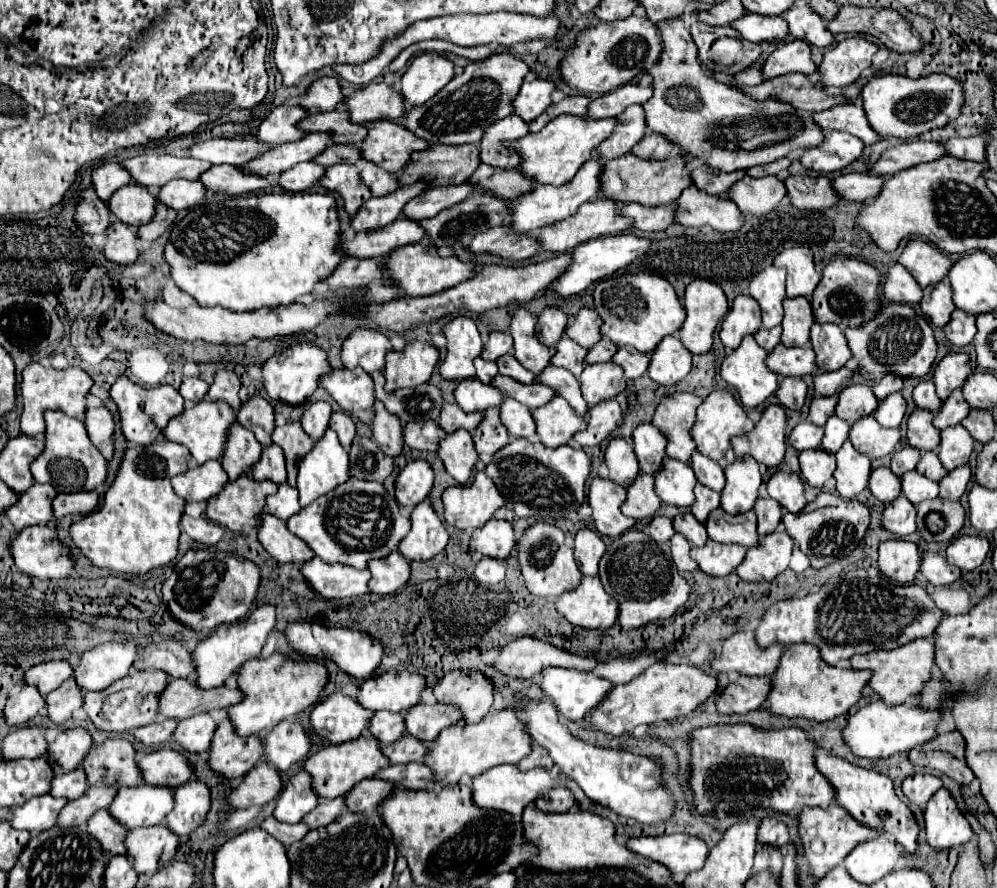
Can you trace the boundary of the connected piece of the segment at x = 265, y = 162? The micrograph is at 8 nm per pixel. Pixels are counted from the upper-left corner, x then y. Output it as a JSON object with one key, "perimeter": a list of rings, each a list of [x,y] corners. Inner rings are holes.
{"perimeter":[[[309,133],[301,141],[275,145],[269,153],[265,153],[259,159],[251,161],[249,165],[243,165],[243,171],[253,169],[259,175],[271,175],[275,179],[279,173],[291,169],[295,163],[303,163],[303,161],[315,159],[331,143],[333,141],[331,141],[329,133]]]}

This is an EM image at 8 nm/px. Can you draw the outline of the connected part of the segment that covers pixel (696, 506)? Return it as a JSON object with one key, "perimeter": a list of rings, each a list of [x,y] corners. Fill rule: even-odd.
{"perimeter":[[[697,483],[695,485],[695,503],[691,505],[691,513],[695,515],[695,519],[699,519],[701,523],[707,519],[707,515],[719,507],[719,493],[711,491],[709,487]]]}

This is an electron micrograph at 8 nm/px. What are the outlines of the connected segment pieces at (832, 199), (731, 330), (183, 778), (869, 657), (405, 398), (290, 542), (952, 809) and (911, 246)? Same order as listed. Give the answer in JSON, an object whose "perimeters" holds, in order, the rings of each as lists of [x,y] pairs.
{"perimeters":[[[[791,175],[785,179],[785,185],[793,207],[797,209],[821,211],[835,207],[841,201],[831,185],[831,179],[823,175]]],[[[749,295],[735,297],[723,325],[719,331],[719,337],[725,345],[725,349],[739,347],[743,335],[753,335],[761,327],[761,309]]],[[[157,749],[139,761],[143,779],[149,785],[179,787],[195,777],[191,761],[175,749]]],[[[915,639],[893,651],[875,651],[875,653],[851,657],[853,669],[871,669],[873,671],[869,687],[879,697],[883,697],[883,701],[887,705],[901,705],[909,697],[921,695],[923,685],[933,677],[933,665],[935,665],[935,641],[933,639]]],[[[373,371],[371,373],[375,383],[375,397],[385,405],[385,409],[393,415],[397,415],[403,423],[407,421],[437,421],[439,411],[443,405],[443,397],[437,387],[423,383],[415,389],[399,389],[387,393],[383,389],[383,373]]],[[[261,513],[259,519],[261,519],[257,529],[259,543],[273,559],[277,559],[279,563],[293,561],[301,565],[313,557],[313,551],[307,547],[307,543],[303,543],[297,535],[291,535],[291,531],[287,531],[283,519],[277,519],[275,515],[269,513]]],[[[941,787],[925,807],[927,843],[933,847],[959,847],[971,839],[973,831],[951,791]]],[[[921,239],[909,241],[897,263],[901,263],[911,275],[915,275],[915,281],[921,287],[941,281],[951,267],[951,259],[945,253]]]]}

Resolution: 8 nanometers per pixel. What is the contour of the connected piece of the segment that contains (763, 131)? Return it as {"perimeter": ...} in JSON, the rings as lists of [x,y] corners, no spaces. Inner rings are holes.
{"perimeter":[[[683,19],[659,25],[659,29],[663,35],[663,51],[659,63],[649,69],[649,73],[653,75],[653,97],[647,103],[643,103],[643,109],[649,131],[667,135],[667,139],[681,145],[683,155],[693,153],[695,157],[705,159],[707,165],[711,167],[717,167],[721,171],[735,171],[735,169],[749,169],[755,165],[767,165],[793,151],[805,151],[823,143],[825,129],[813,121],[809,111],[795,109],[791,103],[783,103],[775,97],[757,101],[751,99],[749,95],[743,95],[743,91],[737,85],[713,79],[713,75],[709,75],[699,65],[695,43],[691,39],[689,29],[685,29]]]}

